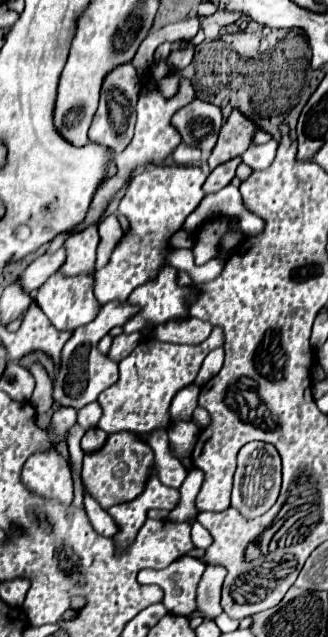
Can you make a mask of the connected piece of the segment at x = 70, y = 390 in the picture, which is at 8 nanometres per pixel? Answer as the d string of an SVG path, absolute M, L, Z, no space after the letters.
M115 300L115 302L105 304L93 322L89 322L87 326L77 328L73 332L73 336L67 340L67 344L63 348L61 368L59 368L57 378L53 382L53 398L59 400L61 406L71 406L71 408L81 410L89 402L95 402L97 396L105 388L109 388L115 380L118 380L118 363L101 354L97 350L97 342L105 334L109 334L109 330L113 326L123 326L125 320L129 320L129 316L135 316L137 312L141 312L141 308L137 308L129 302L123 302L123 300Z

